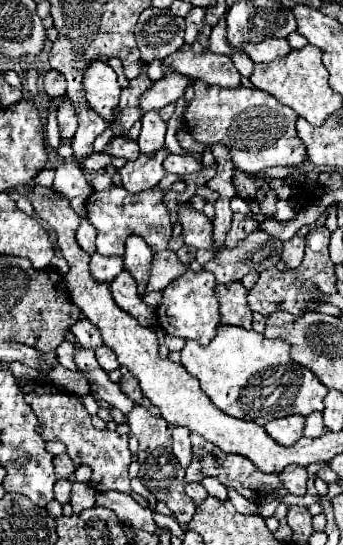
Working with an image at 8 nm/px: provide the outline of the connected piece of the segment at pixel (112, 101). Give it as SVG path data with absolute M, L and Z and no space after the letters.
M93 62L83 76L83 92L87 98L87 106L105 120L115 118L113 108L119 104L121 86L117 82L117 74L105 62Z

